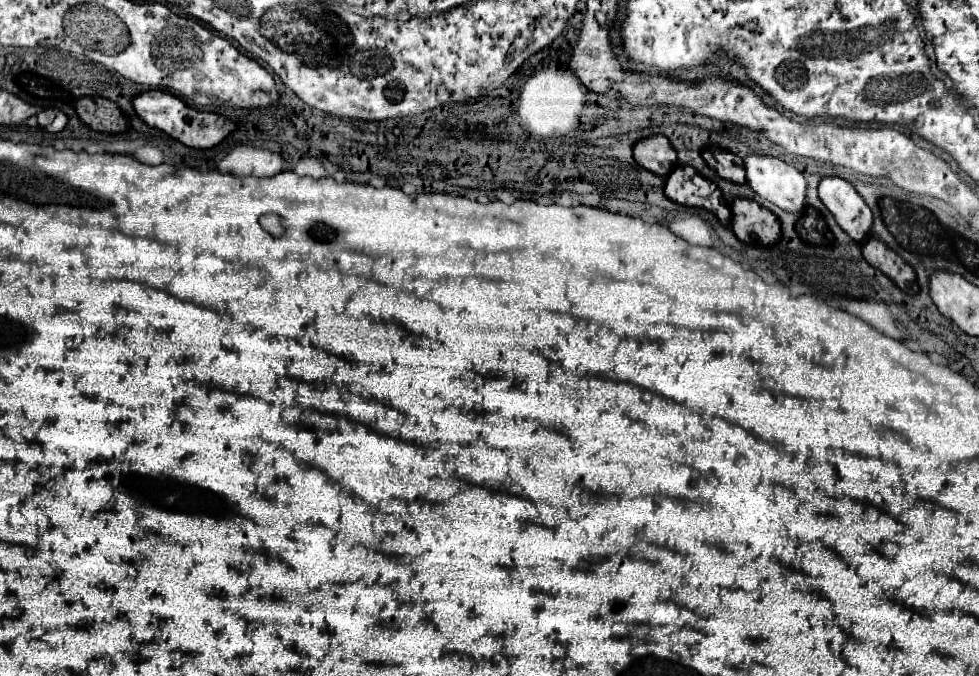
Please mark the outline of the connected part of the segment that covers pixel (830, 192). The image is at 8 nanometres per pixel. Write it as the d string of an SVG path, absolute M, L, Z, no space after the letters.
M826 177L820 181L818 193L836 223L856 243L864 243L872 235L872 211L850 183L840 177Z

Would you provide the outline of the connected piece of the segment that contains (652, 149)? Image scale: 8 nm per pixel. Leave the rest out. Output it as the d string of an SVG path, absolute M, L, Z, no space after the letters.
M652 135L634 145L634 159L648 171L666 177L674 171L678 157L664 135Z

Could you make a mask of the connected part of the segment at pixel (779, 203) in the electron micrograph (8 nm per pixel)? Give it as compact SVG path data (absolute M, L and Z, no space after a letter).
M756 157L744 159L748 185L766 201L776 207L798 213L806 203L806 179L804 175L776 157Z

